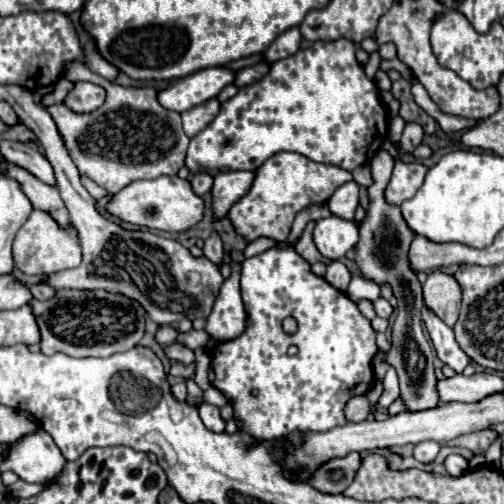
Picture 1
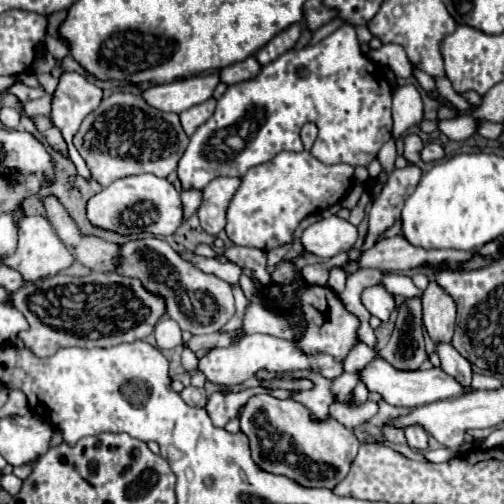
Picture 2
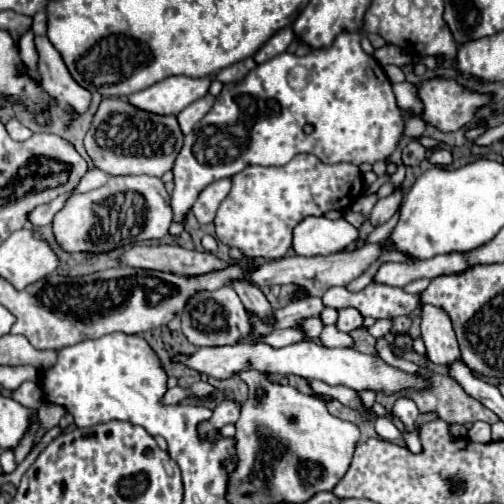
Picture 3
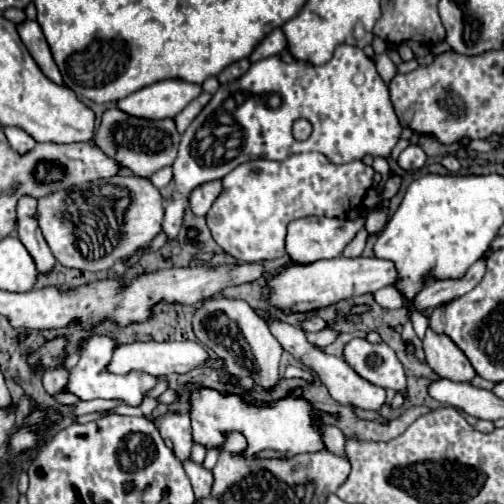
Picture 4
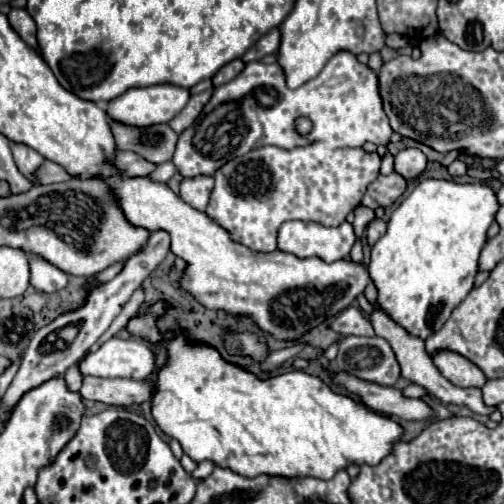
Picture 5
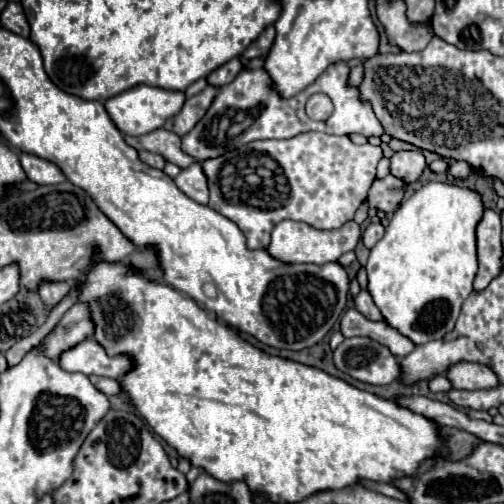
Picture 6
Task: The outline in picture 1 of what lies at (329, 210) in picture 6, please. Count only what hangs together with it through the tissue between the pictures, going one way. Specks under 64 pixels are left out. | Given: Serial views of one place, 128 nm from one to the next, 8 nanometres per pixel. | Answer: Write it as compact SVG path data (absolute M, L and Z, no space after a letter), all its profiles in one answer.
M278 152L270 156L256 172L250 190L232 204L228 216L234 230L246 240L252 242L256 238L272 238L282 242L288 238L292 222L296 214L312 204L324 204L336 192L338 186L352 180L352 172L334 166L334 164L318 164L308 160L298 152Z

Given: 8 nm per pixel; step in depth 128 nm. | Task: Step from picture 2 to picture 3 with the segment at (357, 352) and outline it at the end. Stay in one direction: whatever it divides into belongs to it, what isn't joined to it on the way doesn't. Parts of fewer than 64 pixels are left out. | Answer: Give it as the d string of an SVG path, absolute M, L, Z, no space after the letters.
M326 326L326 328L322 330L320 336L322 336L324 346L328 346L328 348L336 348L336 346L352 346L352 338L350 338L348 334L344 334L344 332L338 332L336 326Z

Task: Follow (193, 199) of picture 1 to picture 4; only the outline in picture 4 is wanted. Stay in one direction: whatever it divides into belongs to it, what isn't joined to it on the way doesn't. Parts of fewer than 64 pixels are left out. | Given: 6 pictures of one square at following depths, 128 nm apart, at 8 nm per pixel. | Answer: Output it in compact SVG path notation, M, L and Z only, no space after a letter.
M114 176L112 180L98 180L92 184L82 184L60 192L52 192L48 196L38 198L38 210L36 210L36 222L54 258L64 268L76 268L84 272L108 270L118 260L134 254L140 246L148 244L156 234L160 234L162 218L164 218L164 208L160 192L146 178L136 178L136 176L132 178Z

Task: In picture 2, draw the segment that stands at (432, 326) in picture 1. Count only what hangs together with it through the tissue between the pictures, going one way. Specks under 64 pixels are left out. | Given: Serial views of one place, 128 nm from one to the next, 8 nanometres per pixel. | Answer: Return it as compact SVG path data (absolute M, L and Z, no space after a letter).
M438 344L436 346L438 356L440 356L440 368L454 376L460 384L464 384L466 388L472 386L472 364L454 350L452 344Z

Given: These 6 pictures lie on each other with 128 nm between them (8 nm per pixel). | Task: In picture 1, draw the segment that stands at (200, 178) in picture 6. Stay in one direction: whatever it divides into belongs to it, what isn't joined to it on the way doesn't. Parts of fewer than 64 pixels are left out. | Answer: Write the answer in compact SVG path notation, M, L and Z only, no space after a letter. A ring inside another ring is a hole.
M220 172L214 178L212 186L212 214L216 220L222 220L230 206L242 198L252 186L254 172ZM212 232L212 236L204 242L204 248L202 250L204 250L204 256L220 268L222 276L224 278L230 278L232 268L230 268L230 262L224 260L224 248L222 248L222 240L220 240L218 232Z

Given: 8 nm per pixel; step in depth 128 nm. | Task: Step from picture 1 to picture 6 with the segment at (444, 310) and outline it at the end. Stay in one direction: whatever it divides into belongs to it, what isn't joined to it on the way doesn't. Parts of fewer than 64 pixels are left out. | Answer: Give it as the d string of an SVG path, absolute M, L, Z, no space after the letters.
M472 362L454 364L446 376L450 378L452 386L458 390L490 390L500 384L492 368Z

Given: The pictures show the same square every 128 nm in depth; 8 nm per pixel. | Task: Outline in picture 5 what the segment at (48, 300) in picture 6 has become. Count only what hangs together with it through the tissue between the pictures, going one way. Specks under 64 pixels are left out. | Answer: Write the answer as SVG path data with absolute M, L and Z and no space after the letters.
M30 256L30 284L40 292L58 292L66 288L68 276L56 266Z

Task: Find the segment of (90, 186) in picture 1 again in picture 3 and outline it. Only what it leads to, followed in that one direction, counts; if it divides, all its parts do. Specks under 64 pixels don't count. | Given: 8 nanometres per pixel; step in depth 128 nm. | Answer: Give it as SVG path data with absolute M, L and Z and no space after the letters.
M36 36L34 46L38 52L38 74L40 84L48 92L48 96L58 104L70 104L74 112L84 112L90 104L90 92L80 88L68 68L64 68L62 56L52 48L50 40L46 36Z

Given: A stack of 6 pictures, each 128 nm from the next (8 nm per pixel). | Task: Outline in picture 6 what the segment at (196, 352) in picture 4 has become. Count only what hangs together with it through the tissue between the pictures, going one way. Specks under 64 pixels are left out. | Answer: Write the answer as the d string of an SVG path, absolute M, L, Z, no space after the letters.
M82 340L76 346L64 350L58 358L58 364L66 372L82 372L86 376L98 374L108 378L120 378L130 368L128 356L112 358L94 340Z

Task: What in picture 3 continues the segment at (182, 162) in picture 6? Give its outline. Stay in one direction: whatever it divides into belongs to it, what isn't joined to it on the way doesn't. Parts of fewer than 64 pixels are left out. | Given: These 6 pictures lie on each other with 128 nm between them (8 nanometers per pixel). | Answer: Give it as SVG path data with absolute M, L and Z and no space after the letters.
M104 98L84 138L84 146L94 166L106 174L148 174L160 178L172 168L182 148L182 132L176 116L156 116L132 108L126 100Z

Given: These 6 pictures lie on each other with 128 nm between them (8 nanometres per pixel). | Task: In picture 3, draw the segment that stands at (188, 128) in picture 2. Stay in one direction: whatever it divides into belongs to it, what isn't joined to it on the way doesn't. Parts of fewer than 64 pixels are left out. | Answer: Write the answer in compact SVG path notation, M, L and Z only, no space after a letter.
M206 94L206 96L198 98L196 102L192 102L190 106L186 106L186 108L178 114L178 122L180 122L182 132L188 134L188 132L194 128L194 124L212 108L212 104L214 104L214 96L212 96L212 94Z

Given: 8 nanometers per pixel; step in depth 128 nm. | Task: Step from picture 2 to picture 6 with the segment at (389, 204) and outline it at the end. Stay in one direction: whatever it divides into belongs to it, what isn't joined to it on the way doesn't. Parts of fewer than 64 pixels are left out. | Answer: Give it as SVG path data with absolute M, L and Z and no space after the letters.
M380 222L368 224L368 228L364 230L364 236L362 236L362 242L366 248L374 248L374 244L380 240L380 236L384 236L384 226Z

